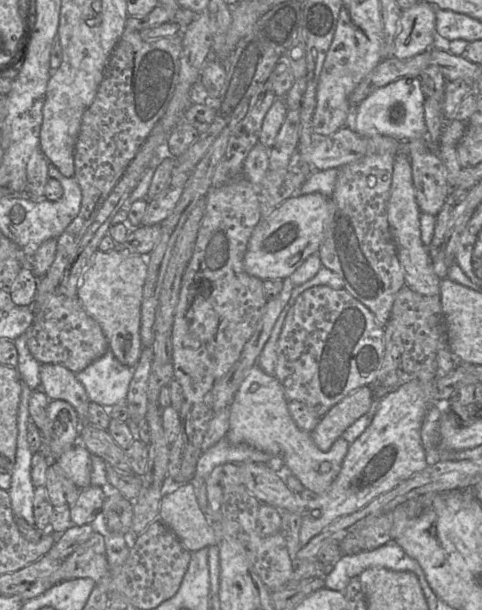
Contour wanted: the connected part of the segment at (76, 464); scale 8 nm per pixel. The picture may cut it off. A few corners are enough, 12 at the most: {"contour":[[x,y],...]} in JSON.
{"contour":[[81,443],[55,463],[80,490],[91,485],[91,454]]}

